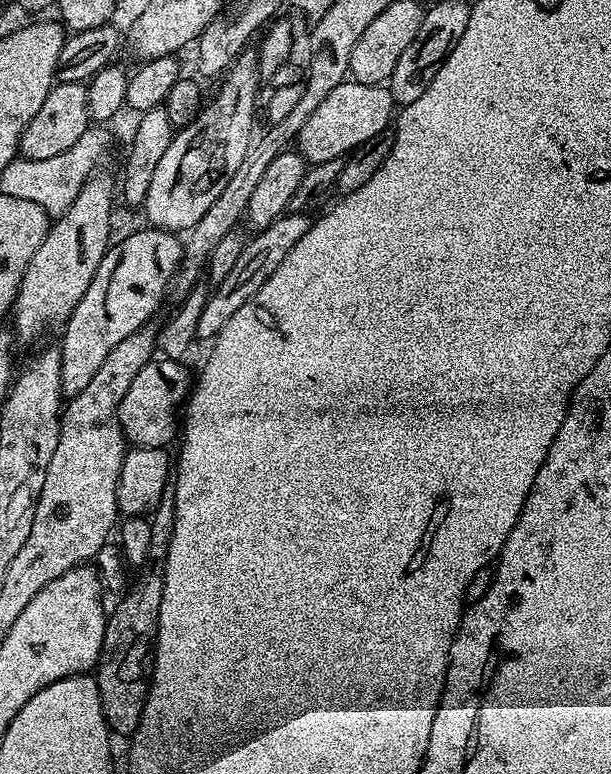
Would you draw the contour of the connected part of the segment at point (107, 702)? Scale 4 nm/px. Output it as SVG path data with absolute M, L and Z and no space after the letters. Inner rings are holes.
M169 486L162 494L162 502L150 513L150 554L146 554L146 562L139 565L134 579L127 585L126 591L119 597L116 609L109 611L104 626L104 649L100 652L100 662L94 669L94 679L100 691L100 701L104 711L104 720L113 733L124 738L131 738L136 733L138 722L142 718L144 700L148 696L150 669L154 659L154 641L158 614L162 606L162 590L164 589L164 563L170 550L170 538L174 538L174 518L176 517L176 490Z

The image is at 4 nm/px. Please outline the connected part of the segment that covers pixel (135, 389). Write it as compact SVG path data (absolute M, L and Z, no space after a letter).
M153 358L149 364L142 366L142 370L138 370L134 382L130 382L130 390L126 390L126 398L122 398L120 403L120 425L129 445L164 448L175 436L177 439L178 421L190 395L188 372L182 365L179 359Z

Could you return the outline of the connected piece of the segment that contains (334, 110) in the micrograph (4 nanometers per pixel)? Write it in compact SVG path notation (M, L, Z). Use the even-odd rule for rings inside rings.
M351 78L334 86L334 91L310 114L306 126L296 136L301 156L309 165L347 157L358 146L370 142L385 131L394 120L394 101L387 87L379 84L360 84ZM393 108L393 112L392 112Z

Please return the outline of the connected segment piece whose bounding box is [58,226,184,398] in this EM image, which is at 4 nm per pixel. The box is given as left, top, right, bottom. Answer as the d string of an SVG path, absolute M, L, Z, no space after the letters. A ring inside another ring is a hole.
M144 226L141 232L132 232L125 240L118 240L109 247L98 270L94 270L82 302L74 306L62 328L64 337L58 341L62 358L60 391L68 398L90 386L90 378L98 374L98 366L106 362L106 354L122 338L130 338L130 334L151 321L148 319L159 310L164 296L166 300L169 295L172 275L180 269L180 259L184 256L181 237L162 228Z

